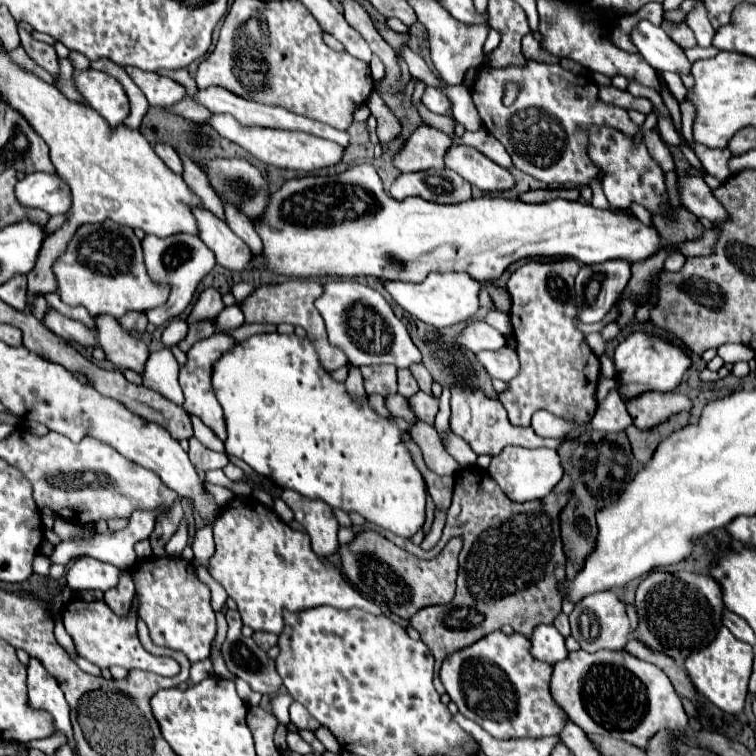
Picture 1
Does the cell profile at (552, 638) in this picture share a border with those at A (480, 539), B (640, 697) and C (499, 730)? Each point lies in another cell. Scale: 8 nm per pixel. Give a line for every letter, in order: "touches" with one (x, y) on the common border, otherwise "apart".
A: touches (537, 626)
B: touches (561, 660)
C: touches (537, 658)

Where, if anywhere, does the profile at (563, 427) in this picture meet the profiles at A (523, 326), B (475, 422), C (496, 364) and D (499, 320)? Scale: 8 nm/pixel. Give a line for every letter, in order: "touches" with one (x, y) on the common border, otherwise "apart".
A: touches (557, 417)
B: touches (544, 436)
C: apart
D: apart

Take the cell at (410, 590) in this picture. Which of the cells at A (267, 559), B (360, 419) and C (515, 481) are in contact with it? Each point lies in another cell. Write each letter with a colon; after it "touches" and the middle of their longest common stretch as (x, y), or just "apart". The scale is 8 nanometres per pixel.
A: touches (359, 591)
B: touches (376, 527)
C: apart

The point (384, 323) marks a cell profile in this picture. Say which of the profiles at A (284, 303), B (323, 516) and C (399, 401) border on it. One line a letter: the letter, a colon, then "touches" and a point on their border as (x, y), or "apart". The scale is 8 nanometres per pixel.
A: touches (322, 319)
B: apart
C: apart

